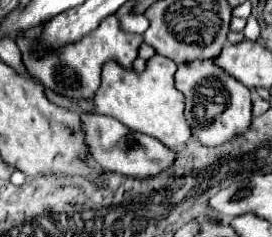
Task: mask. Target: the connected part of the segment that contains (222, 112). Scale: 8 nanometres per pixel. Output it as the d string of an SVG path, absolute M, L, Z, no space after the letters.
M197 60L197 62L183 62L177 66L175 74L175 86L185 96L185 120L191 126L191 134L203 144L203 146L223 146L225 142L231 142L233 138L245 134L251 126L251 92L247 86L213 66L213 60Z

